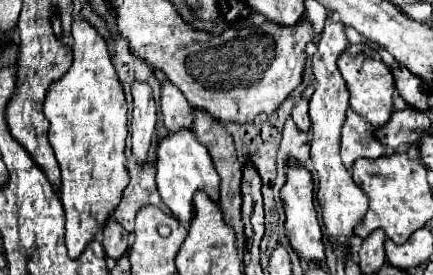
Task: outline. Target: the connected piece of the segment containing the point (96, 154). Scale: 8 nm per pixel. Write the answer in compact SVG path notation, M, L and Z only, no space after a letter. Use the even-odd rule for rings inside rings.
M83 17L73 19L71 37L73 65L49 87L43 113L51 123L49 143L61 167L59 197L65 209L65 243L69 257L77 259L119 205L129 175L125 171L127 101L107 41Z

